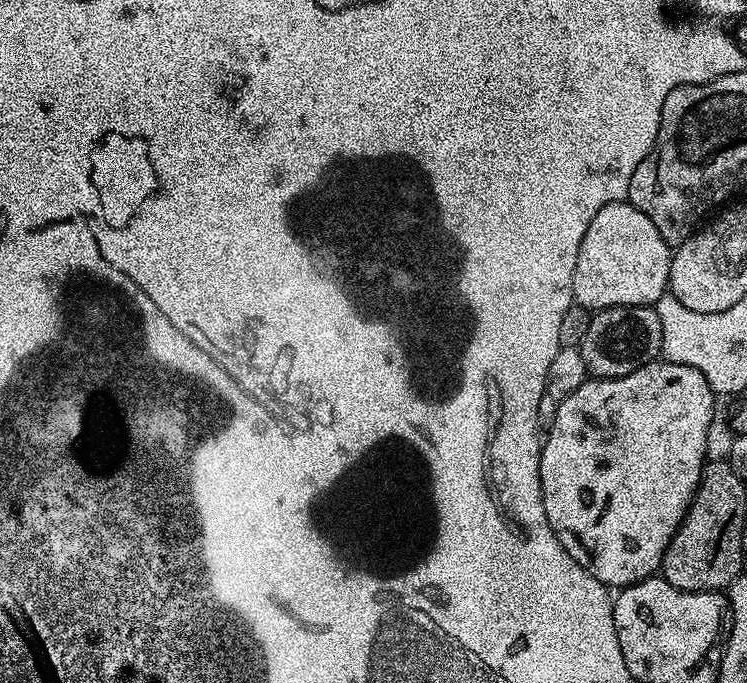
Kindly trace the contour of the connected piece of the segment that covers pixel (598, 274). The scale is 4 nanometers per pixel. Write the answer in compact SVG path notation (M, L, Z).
M615 200L594 214L580 243L572 279L573 301L592 314L613 306L643 305L653 299L652 288L656 294L665 291L673 255L658 226L635 203Z

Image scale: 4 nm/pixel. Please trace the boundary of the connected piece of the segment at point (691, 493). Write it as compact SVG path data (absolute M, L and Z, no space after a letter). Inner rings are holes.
M673 362L661 363L661 368L656 366L641 366L635 368L625 376L614 375L611 378L589 378L584 384L568 396L563 397L557 403L556 415L550 421L550 427L542 440L540 449L540 489L544 499L546 518L562 546L584 567L598 582L602 582L609 589L623 590L629 584L636 584L639 580L646 580L649 576L655 576L661 571L664 555L679 530L696 496L696 488L700 485L700 476L704 472L706 455L704 451L708 448L708 431L712 428L712 399L714 393L706 382L704 375L697 368L690 365L676 364Z

